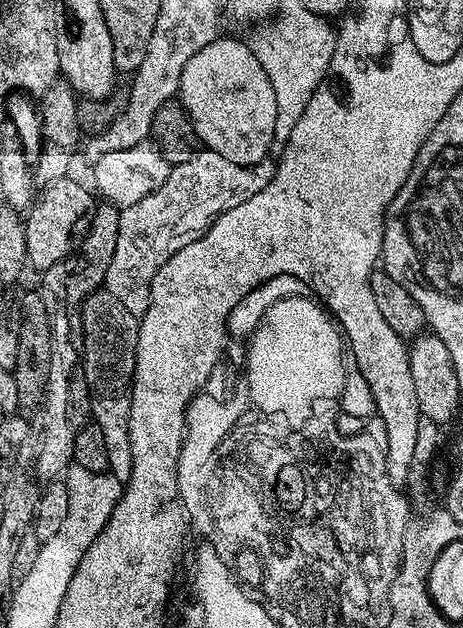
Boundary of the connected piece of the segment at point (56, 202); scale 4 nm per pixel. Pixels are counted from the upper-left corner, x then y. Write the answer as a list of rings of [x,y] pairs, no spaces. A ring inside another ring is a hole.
[[[72,179],[55,180],[53,184],[43,185],[41,192],[44,193],[41,196],[39,193],[32,207],[27,209],[24,220],[26,260],[37,270],[54,266],[54,262],[75,252],[84,235],[88,233],[88,227],[92,225],[92,213],[96,211],[97,197]]]

